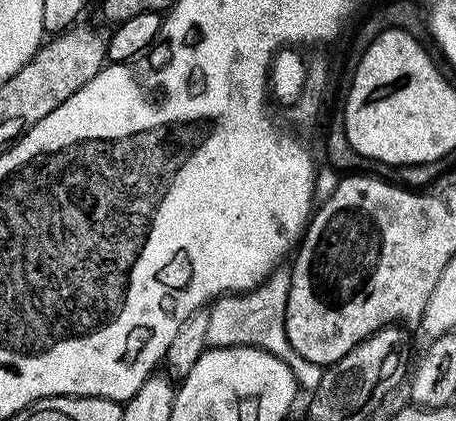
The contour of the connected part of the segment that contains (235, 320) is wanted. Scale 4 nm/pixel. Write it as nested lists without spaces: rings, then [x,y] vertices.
[[[279,267],[274,273],[269,274],[267,280],[258,285],[256,289],[218,298],[209,309],[207,344],[211,347],[253,345],[256,349],[264,349],[267,353],[273,353],[281,360],[286,361],[293,371],[296,381],[304,390],[314,391],[321,383],[323,369],[301,359],[301,355],[297,355],[293,351],[293,347],[285,335],[283,320],[285,319],[285,307],[289,299],[290,286],[290,272],[286,268]]]

